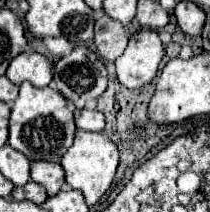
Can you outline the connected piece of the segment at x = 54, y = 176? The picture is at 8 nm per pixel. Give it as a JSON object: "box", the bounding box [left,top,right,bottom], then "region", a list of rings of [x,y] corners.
{"box":[32,160,66,196],"region":[[[48,160],[32,162],[32,180],[36,184],[44,186],[48,196],[58,194],[66,186],[62,166],[58,162],[48,162]]]}

